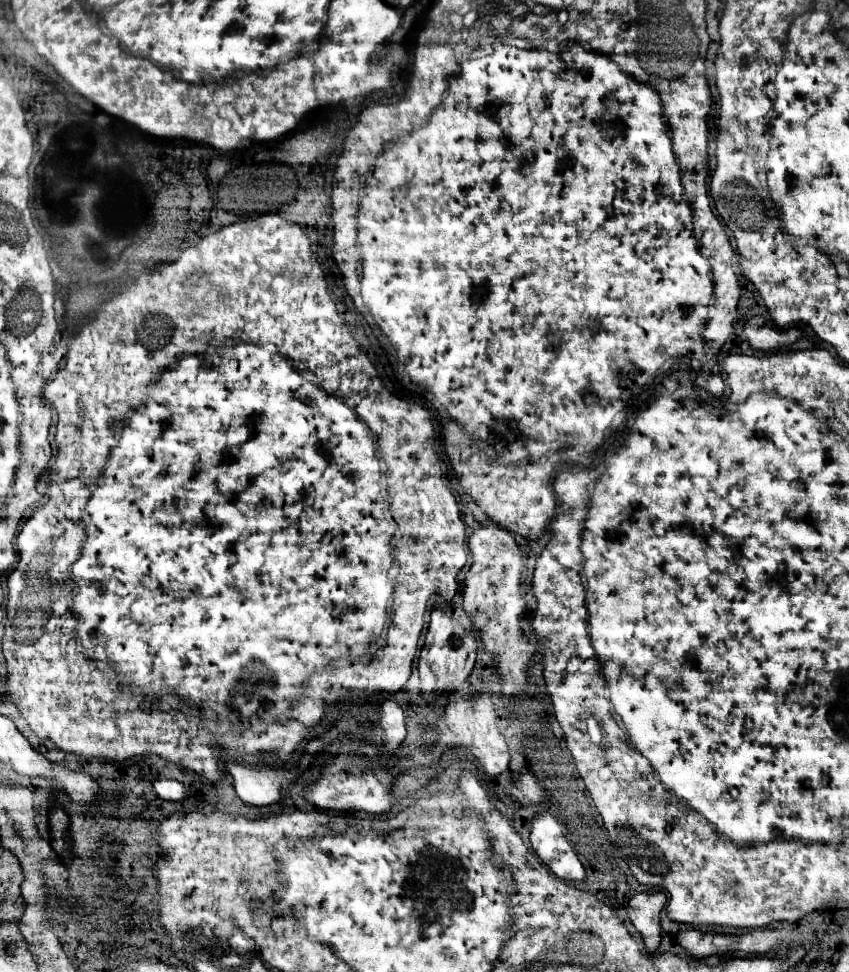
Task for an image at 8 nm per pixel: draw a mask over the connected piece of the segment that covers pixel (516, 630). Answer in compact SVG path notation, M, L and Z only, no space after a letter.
M494 522L480 524L474 530L468 538L468 550L472 554L472 566L464 578L464 610L474 618L474 628L482 632L482 648L496 658L498 672L504 678L500 694L506 702L514 696L532 696L534 692L526 688L526 670L536 648L524 640L520 628L520 614L526 608L526 600L520 594L526 568L524 550L510 530Z

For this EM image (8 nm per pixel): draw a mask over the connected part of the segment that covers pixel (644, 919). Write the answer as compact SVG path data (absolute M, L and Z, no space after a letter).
M662 892L634 894L628 902L630 922L640 932L648 952L654 952L660 944L660 912L664 904L666 896Z

